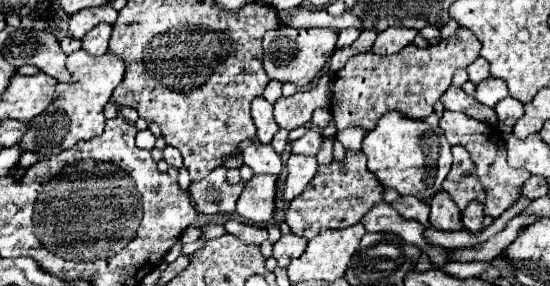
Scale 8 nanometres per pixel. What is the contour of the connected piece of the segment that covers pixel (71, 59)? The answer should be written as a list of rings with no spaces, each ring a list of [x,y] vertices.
[[[78,49],[68,55],[66,67],[72,73],[72,79],[68,83],[58,83],[52,105],[30,121],[28,135],[20,141],[24,151],[38,151],[40,157],[54,155],[64,151],[64,147],[72,147],[80,139],[92,139],[104,131],[106,119],[102,111],[110,101],[114,87],[118,87],[124,79],[124,61],[112,51],[106,51],[104,55],[90,55],[88,51]]]

